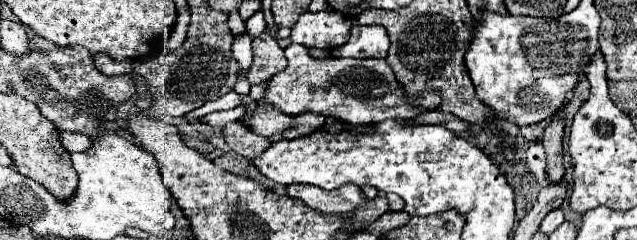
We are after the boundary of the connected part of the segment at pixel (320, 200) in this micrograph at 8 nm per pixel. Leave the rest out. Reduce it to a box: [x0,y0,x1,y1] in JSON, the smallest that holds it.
[287,184,369,214]

